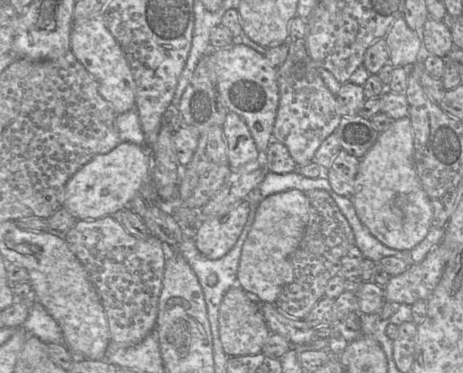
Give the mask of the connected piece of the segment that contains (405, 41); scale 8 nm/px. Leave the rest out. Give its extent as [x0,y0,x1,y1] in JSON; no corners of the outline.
[385,16,423,74]

